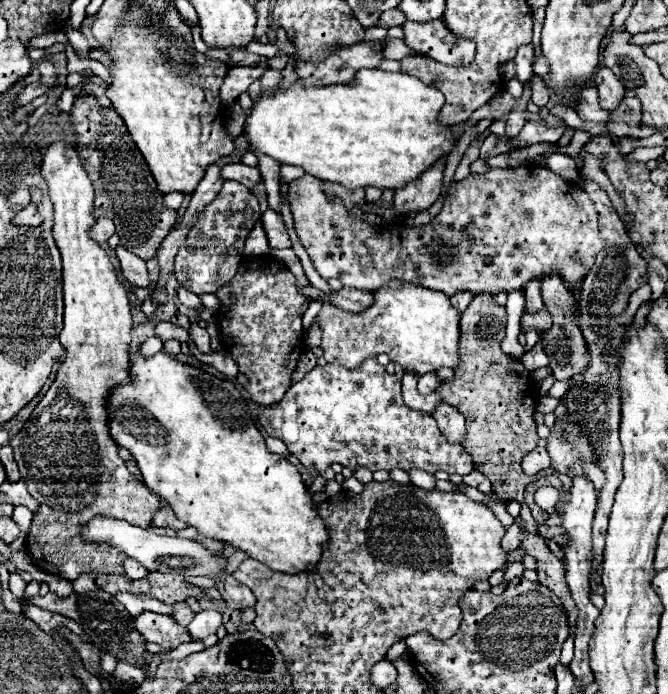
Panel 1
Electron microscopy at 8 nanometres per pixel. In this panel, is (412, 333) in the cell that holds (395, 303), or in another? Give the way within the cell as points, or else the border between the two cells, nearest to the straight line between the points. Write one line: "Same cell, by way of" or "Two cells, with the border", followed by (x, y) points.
Same cell, by way of (410, 317)

